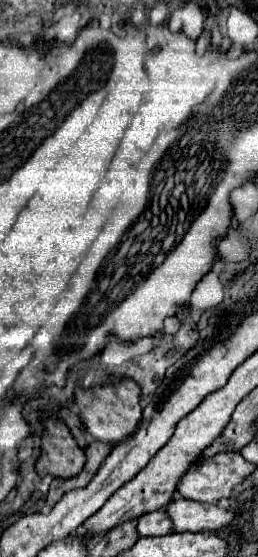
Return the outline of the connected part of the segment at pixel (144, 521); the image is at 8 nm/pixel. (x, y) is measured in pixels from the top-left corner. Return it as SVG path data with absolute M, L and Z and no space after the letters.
M166 508L144 514L140 518L140 536L164 536L168 532L174 532L174 524L172 524Z

